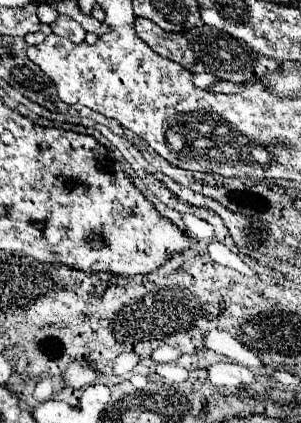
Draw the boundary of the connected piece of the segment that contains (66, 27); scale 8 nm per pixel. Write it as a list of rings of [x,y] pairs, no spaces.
[[[58,16],[58,20],[54,22],[54,24],[50,24],[52,26],[52,32],[54,34],[58,34],[58,36],[64,36],[64,38],[68,38],[70,42],[76,42],[76,44],[80,44],[80,42],[84,42],[84,38],[86,38],[86,30],[82,30],[82,26],[78,24],[78,22],[74,22],[70,16]]]

